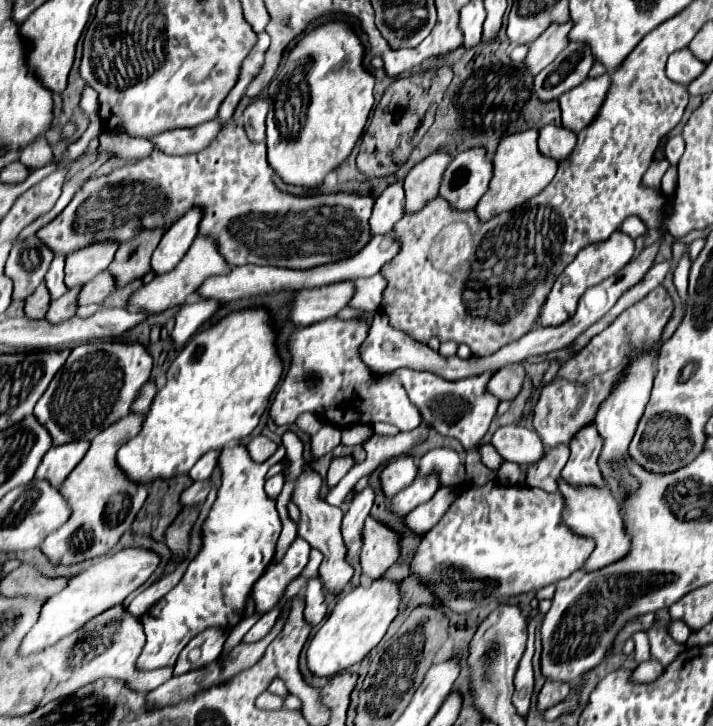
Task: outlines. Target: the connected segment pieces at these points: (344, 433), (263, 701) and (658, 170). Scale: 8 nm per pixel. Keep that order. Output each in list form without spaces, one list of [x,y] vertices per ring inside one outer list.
[[[355,424],[350,428],[344,427],[341,429],[341,442],[348,446],[361,445],[372,434],[373,431],[368,425]]]
[[[262,692],[258,698],[256,698],[256,706],[260,710],[280,710],[282,708],[282,698],[272,694],[272,692]]]
[[[654,160],[648,168],[648,172],[644,174],[644,186],[654,188],[654,190],[660,192],[660,182],[662,182],[662,176],[668,170],[668,166],[670,166],[668,160]]]

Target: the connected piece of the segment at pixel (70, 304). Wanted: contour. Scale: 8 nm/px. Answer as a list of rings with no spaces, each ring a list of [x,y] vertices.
[[[72,288],[64,296],[60,296],[58,300],[50,302],[50,308],[46,312],[46,320],[50,324],[60,324],[60,322],[66,322],[66,320],[70,320],[74,316],[74,312],[78,308],[76,306],[76,294],[78,294],[78,290],[80,288]]]

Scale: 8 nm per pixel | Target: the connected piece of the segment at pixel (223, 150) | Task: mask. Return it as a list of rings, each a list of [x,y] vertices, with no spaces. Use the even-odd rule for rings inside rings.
[[[228,122],[212,146],[198,154],[170,156],[154,150],[150,158],[140,160],[132,166],[116,168],[106,176],[92,176],[76,192],[72,202],[36,236],[54,254],[72,254],[96,242],[128,242],[134,234],[142,230],[168,230],[180,216],[192,208],[202,210],[202,220],[198,224],[198,236],[214,238],[220,254],[230,266],[258,264],[258,266],[282,266],[308,270],[320,264],[344,260],[354,256],[372,238],[368,232],[368,218],[372,212],[372,198],[354,194],[318,194],[318,196],[290,196],[280,192],[272,182],[272,168],[266,160],[266,144],[250,142],[244,128],[236,122]]]

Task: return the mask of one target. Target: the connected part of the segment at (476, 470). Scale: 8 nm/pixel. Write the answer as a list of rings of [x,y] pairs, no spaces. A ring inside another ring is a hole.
[[[398,368],[391,373],[381,374],[381,379],[397,377],[402,386],[406,388],[412,404],[416,404],[422,412],[422,418],[428,420],[436,432],[442,436],[454,436],[456,440],[462,442],[466,448],[466,472],[468,472],[468,482],[472,484],[486,484],[492,480],[496,474],[488,470],[476,452],[478,440],[488,432],[488,426],[496,414],[498,400],[494,396],[488,396],[484,392],[484,384],[488,382],[488,376],[492,372],[484,372],[480,376],[472,376],[468,380],[458,380],[458,382],[448,382],[440,378],[438,374],[426,372],[426,370],[412,370],[412,368]]]

